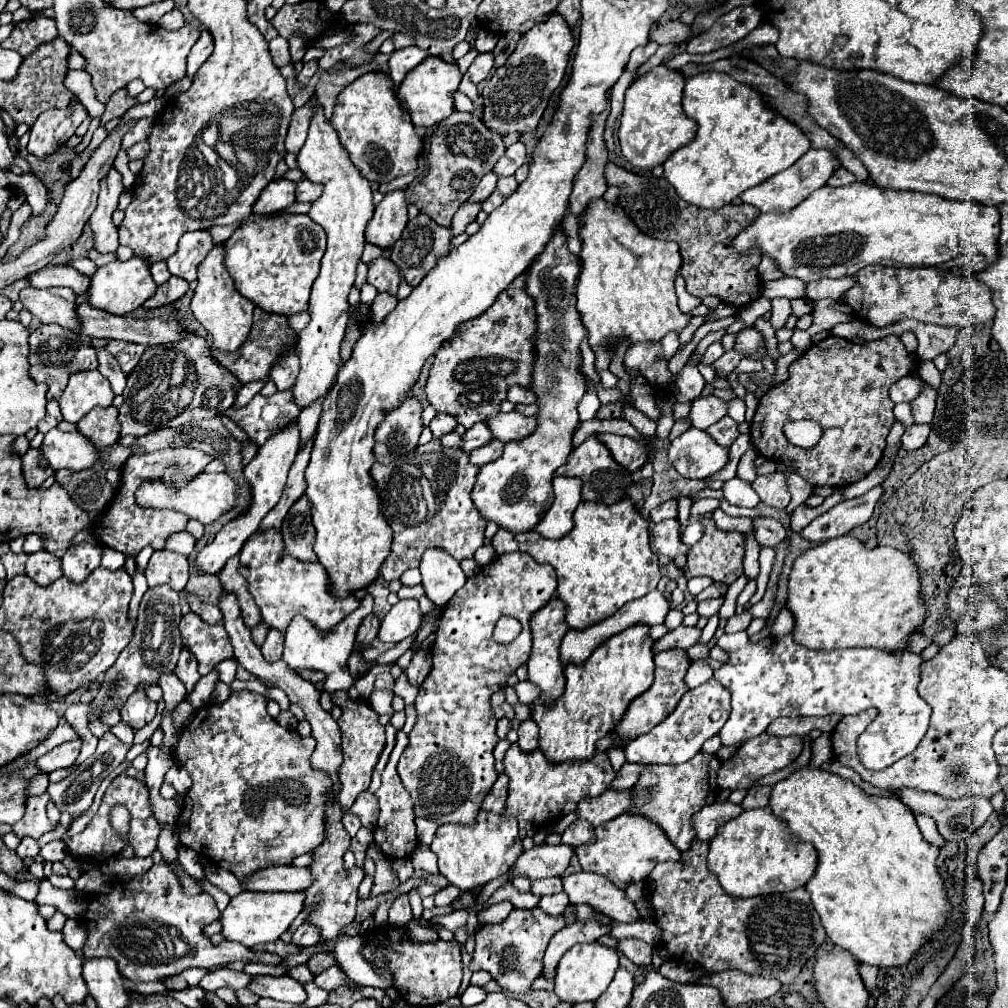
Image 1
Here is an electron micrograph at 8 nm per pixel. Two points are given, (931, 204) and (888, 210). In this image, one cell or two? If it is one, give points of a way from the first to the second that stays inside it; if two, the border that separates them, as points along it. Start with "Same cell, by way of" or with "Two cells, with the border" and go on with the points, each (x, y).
Same cell, by way of (908, 205)

